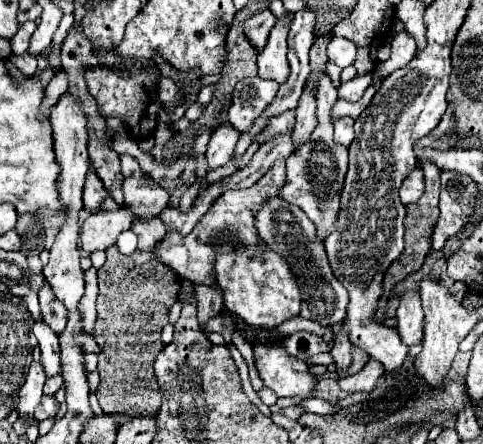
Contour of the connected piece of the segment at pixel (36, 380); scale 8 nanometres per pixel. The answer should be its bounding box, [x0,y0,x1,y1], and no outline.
[17,362,45,422]

